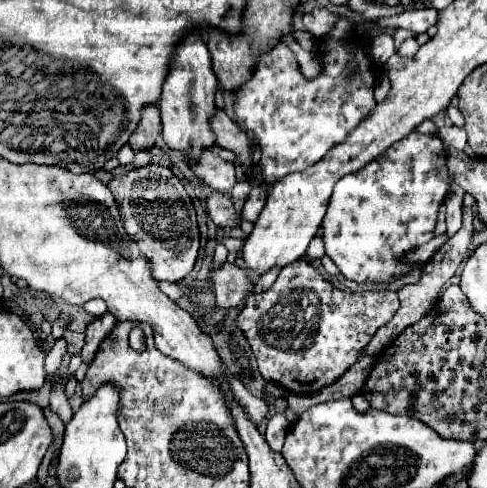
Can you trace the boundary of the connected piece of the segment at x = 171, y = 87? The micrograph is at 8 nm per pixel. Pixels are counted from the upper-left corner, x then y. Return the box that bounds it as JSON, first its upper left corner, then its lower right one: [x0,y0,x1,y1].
[160,33,218,161]

